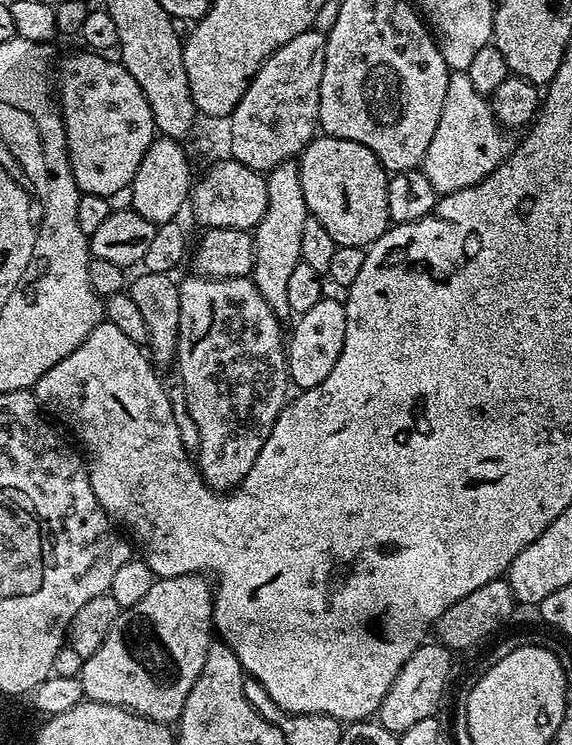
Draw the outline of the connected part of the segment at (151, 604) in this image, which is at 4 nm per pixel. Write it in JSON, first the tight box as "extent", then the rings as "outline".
{"extent":[79,574,214,725],"outline":[[[191,574],[189,576],[165,576],[163,578],[153,579],[150,590],[146,590],[146,594],[139,602],[134,602],[134,606],[121,610],[116,615],[116,620],[110,626],[110,630],[106,634],[106,638],[98,650],[94,650],[94,654],[86,657],[82,670],[80,671],[79,680],[84,687],[84,695],[89,701],[97,704],[113,704],[119,708],[127,708],[129,712],[135,712],[137,716],[144,717],[145,720],[156,720],[159,724],[171,725],[173,722],[179,721],[180,711],[184,708],[186,698],[202,666],[206,660],[206,654],[210,647],[210,639],[208,640],[208,631],[213,631],[212,623],[212,601],[214,599],[214,588],[211,583],[203,575]]]}

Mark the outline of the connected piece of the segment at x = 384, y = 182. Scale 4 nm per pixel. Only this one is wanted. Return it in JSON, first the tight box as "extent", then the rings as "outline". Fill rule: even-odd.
{"extent":[298,134,389,249],"outline":[[[320,134],[304,147],[298,163],[308,215],[326,226],[336,245],[367,249],[388,231],[389,173],[384,171],[380,159],[370,149],[358,142]]]}

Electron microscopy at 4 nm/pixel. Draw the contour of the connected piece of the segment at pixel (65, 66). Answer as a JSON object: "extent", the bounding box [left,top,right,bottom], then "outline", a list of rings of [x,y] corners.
{"extent":[54,50,158,197],"outline":[[[83,50],[84,52],[72,52],[60,65],[56,68],[56,76],[54,72],[54,92],[60,95],[60,108],[58,107],[58,115],[64,121],[64,137],[66,138],[66,146],[68,147],[68,161],[72,167],[74,174],[74,182],[78,185],[81,193],[89,192],[90,194],[98,194],[99,196],[115,197],[115,192],[120,192],[129,187],[134,178],[134,174],[138,170],[138,166],[142,162],[142,158],[146,154],[146,150],[152,145],[152,141],[157,139],[158,133],[156,123],[150,114],[150,106],[146,102],[146,94],[142,94],[142,86],[138,86],[138,82],[134,82],[134,78],[124,69],[124,65],[119,59],[109,58],[107,55],[101,54],[95,50]]]}

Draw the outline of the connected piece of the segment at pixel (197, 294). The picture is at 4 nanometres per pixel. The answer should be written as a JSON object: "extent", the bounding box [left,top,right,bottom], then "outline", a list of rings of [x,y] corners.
{"extent":[174,275,290,490],"outline":[[[191,275],[178,284],[180,313],[174,364],[180,367],[184,404],[196,427],[196,440],[200,443],[198,471],[209,488],[231,490],[244,481],[246,474],[250,474],[254,458],[258,458],[266,438],[270,438],[270,430],[278,414],[284,409],[290,389],[286,344],[282,336],[280,340],[276,313],[264,301],[262,294],[258,294],[251,279],[239,276],[215,280],[213,276]]]}

